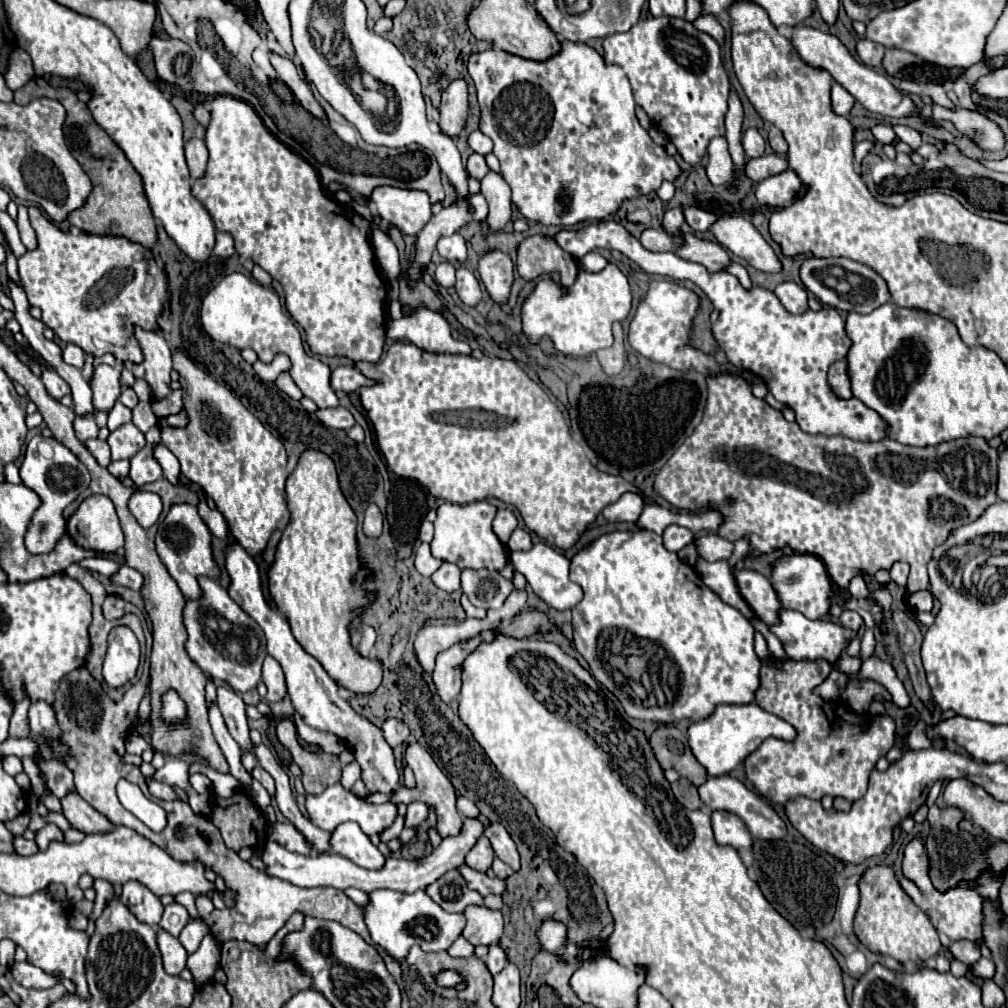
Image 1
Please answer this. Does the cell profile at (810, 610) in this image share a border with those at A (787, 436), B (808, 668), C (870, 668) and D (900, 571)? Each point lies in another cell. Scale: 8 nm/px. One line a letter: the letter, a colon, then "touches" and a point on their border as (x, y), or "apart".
A: touches (822, 564)
B: apart
C: apart
D: apart

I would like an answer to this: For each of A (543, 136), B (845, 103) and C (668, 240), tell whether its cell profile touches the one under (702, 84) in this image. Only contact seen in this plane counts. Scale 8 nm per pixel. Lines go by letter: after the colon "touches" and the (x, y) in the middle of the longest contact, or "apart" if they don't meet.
A: touches (624, 74)
B: apart
C: apart

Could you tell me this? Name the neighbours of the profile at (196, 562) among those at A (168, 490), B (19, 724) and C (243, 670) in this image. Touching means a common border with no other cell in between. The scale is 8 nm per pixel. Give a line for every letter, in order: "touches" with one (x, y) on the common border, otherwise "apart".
A: touches (185, 502)
B: apart
C: touches (201, 587)

